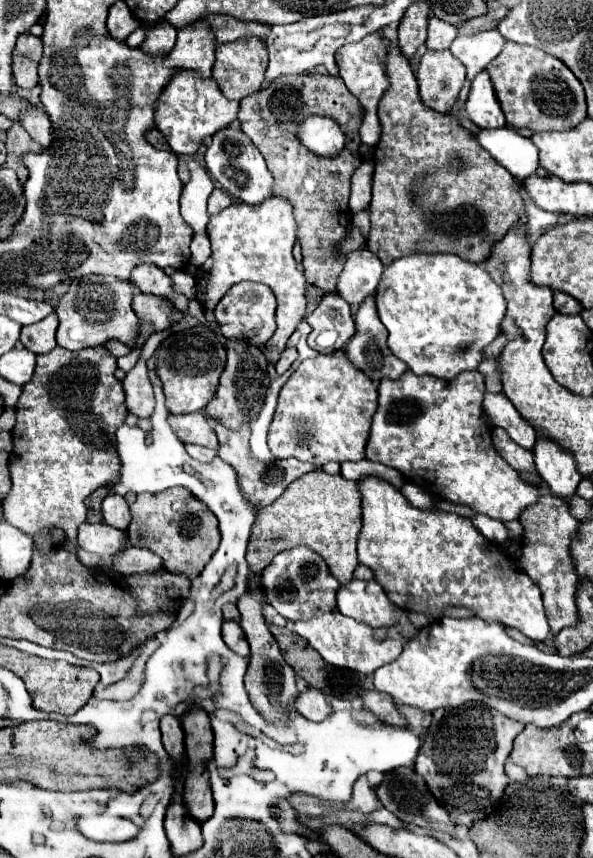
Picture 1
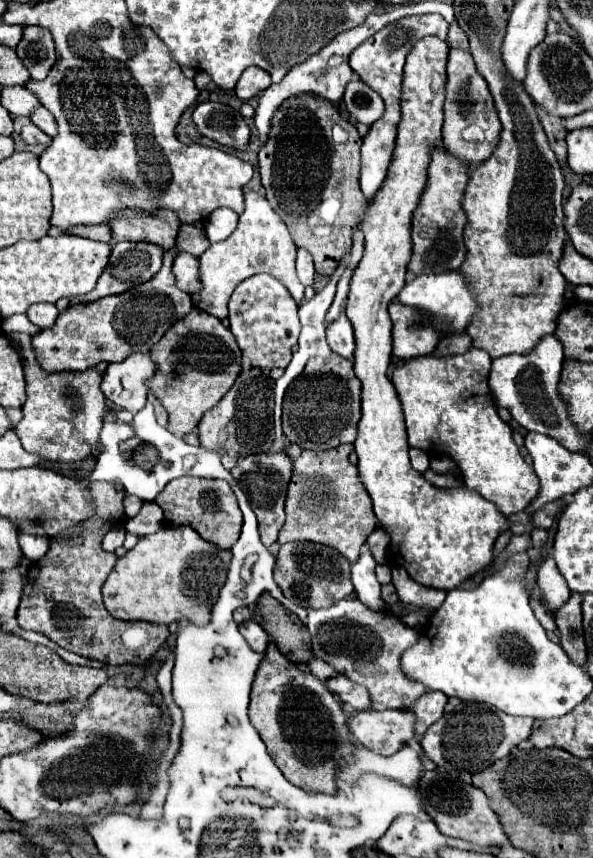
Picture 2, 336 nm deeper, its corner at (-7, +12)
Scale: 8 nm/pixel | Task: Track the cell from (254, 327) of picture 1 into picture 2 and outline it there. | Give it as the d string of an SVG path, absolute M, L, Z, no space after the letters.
M255 274L235 288L229 300L229 322L231 332L235 334L243 356L251 360L251 366L271 370L285 368L291 362L291 348L297 344L301 330L297 318L297 302L289 290L273 276Z

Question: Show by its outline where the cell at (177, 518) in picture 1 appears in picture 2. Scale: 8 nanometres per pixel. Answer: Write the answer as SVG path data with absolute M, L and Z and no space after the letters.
M183 476L169 482L163 494L155 498L155 502L163 508L165 522L169 526L191 526L199 532L201 538L213 542L219 548L231 548L239 540L243 516L241 516L235 494L225 480L205 480L195 476Z

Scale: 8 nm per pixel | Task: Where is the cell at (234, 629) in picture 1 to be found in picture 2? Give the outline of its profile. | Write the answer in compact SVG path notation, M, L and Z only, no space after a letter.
M247 620L243 624L239 624L239 632L243 634L243 638L247 640L247 644L255 650L255 652L265 652L267 644L269 644L269 636L267 632L253 620Z

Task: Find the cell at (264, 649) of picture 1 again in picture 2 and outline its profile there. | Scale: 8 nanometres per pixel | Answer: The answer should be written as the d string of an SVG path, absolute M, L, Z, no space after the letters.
M273 642L265 652L253 682L249 720L267 744L267 754L291 784L313 794L337 792L335 772L357 748L347 726L347 714L323 680L299 670Z

